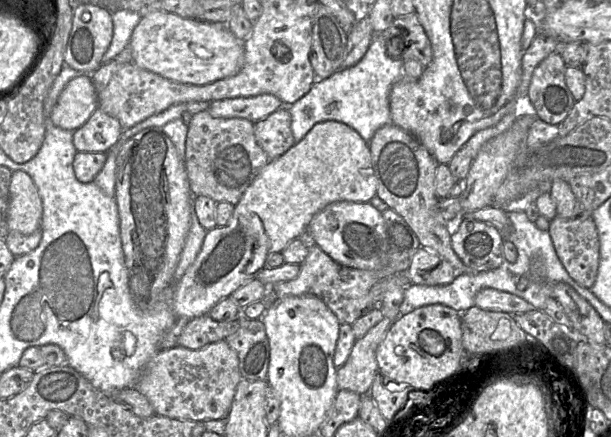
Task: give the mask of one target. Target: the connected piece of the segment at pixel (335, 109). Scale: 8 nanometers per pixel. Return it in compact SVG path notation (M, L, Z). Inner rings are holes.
M375 34L366 54L356 65L337 71L326 79L316 80L307 94L287 107L291 115L291 130L295 143L299 142L315 124L327 120L347 124L368 143L379 128L392 123L389 104L390 91L393 84L403 75L403 59L389 56L385 39L381 34Z

